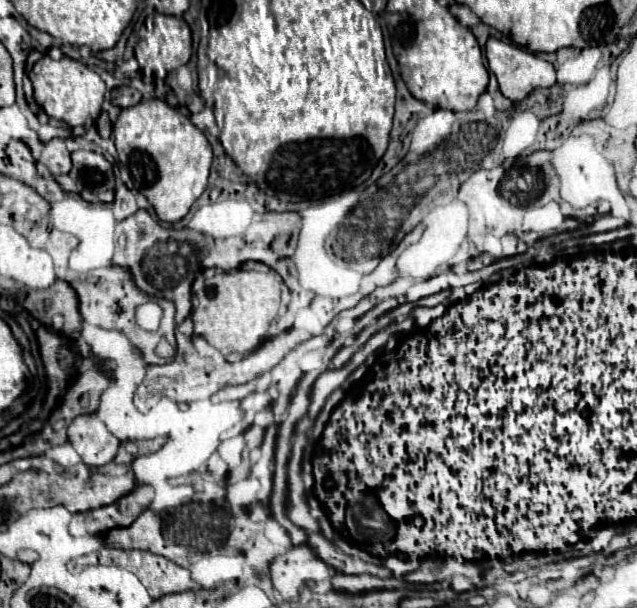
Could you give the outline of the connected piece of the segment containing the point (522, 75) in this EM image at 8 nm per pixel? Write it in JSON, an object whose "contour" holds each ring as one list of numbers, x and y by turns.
{"contour":[[490,37,484,48,485,57,487,59,488,69,496,75,500,91,504,97,508,97,510,101,522,101,532,89,536,87,552,87,556,83,556,71,552,67,552,63,540,59,538,55,520,49,512,43,504,43,500,39]]}

